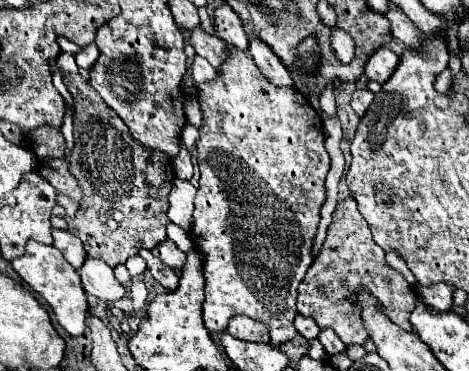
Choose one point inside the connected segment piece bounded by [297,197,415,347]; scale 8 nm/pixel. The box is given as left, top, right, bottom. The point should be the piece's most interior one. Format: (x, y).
(349, 260)

